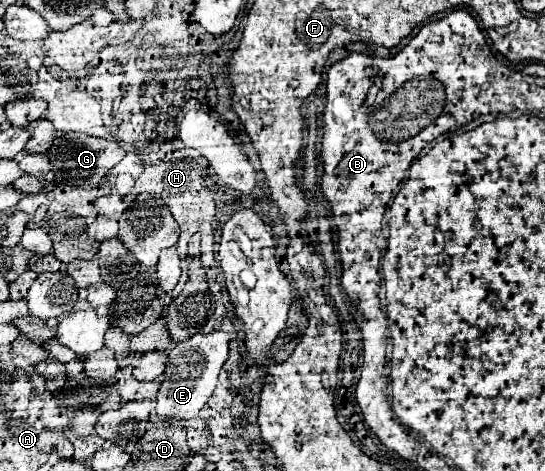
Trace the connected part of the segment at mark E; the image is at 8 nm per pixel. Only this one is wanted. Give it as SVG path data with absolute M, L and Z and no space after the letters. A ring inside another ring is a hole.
M211 331L211 333L197 333L187 341L175 343L169 355L169 363L165 369L165 381L161 383L157 395L157 417L159 419L191 419L195 417L207 399L211 397L221 367L229 357L229 341L231 335L225 331ZM203 365L203 367L197 367ZM209 365L209 367L205 367Z

